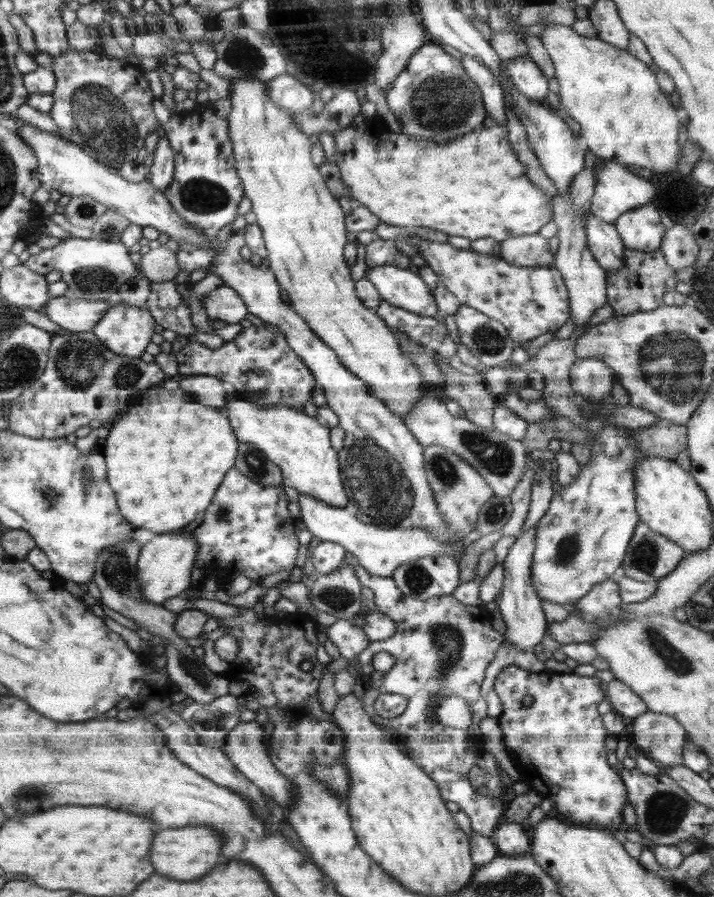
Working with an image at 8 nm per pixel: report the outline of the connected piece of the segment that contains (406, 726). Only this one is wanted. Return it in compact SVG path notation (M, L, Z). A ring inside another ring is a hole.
M346 554L344 563L354 567L354 572L362 586L374 592L374 602L378 610L389 616L396 625L396 632L386 640L378 640L368 645L356 658L360 662L359 679L366 684L363 709L374 723L390 726L400 732L404 746L410 758L438 785L440 796L448 802L456 802L459 810L465 812L471 820L471 830L482 833L488 838L495 838L495 830L504 819L505 804L500 799L482 796L474 790L469 781L470 769L484 752L484 735L479 729L479 722L487 717L487 703L480 694L480 687L485 677L485 670L494 658L505 636L492 627L492 614L482 604L467 605L456 600L454 596L444 595L428 600L404 596L390 577L379 578L360 566L358 559ZM378 652L388 652L396 662L386 673L378 672L372 666L372 658ZM381 694L397 694L408 699L407 707L400 716L383 718L373 708L373 703Z

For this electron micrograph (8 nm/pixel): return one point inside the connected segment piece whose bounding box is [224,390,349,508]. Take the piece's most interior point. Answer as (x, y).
(298, 444)

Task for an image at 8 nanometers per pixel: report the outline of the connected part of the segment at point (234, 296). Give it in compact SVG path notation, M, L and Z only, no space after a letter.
M225 284L206 294L201 301L208 318L230 324L239 323L249 311L239 292Z

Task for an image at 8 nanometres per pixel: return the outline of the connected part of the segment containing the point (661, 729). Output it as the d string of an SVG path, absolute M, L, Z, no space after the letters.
M646 711L632 724L632 743L642 754L664 765L682 765L686 729L673 717Z

